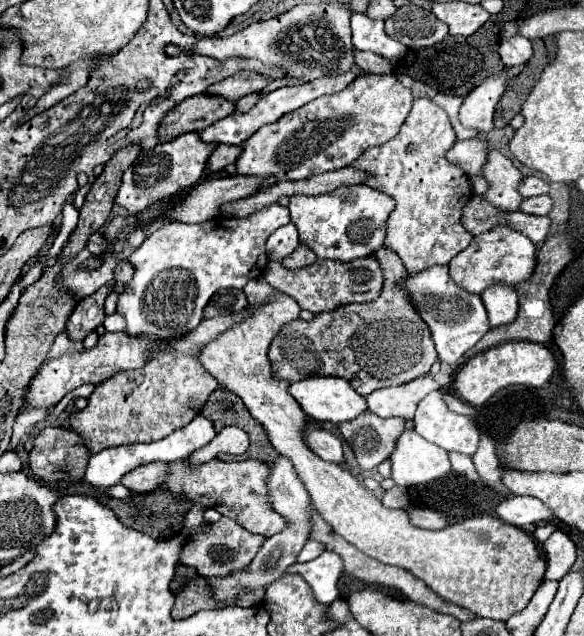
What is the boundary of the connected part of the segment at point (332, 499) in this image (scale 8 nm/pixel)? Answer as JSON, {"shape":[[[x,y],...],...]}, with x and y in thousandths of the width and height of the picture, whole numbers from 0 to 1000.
{"shape":[[[452,437],[428,440],[421,447],[418,459],[425,465],[425,481],[421,484],[432,487],[428,497],[404,506],[394,519],[387,519],[370,535],[363,535],[356,544],[349,544],[349,550],[342,557],[342,569],[373,597],[377,607],[397,613],[401,619],[408,619],[418,629],[428,651],[455,673],[466,701],[483,717],[493,717],[500,723],[510,748],[517,752],[524,770],[531,774],[531,783],[534,783],[545,808],[572,830],[572,836],[579,836],[586,846],[592,846],[599,855],[606,855],[623,871],[637,874],[640,881],[647,881],[654,887],[685,890],[685,893],[699,896],[702,903],[709,903],[712,909],[729,915],[729,921],[736,921],[750,937],[757,937],[760,943],[767,943],[781,953],[798,956],[801,962],[808,962],[822,972],[870,975],[877,965],[897,959],[904,953],[904,947],[911,943],[918,925],[932,912],[935,884],[928,881],[914,846],[908,840],[901,840],[894,830],[873,827],[849,811],[812,811],[812,814],[791,818],[791,821],[774,824],[774,827],[757,830],[757,833],[723,833],[723,830],[702,824],[702,814],[699,814],[695,802],[661,799],[599,742],[586,739],[572,726],[555,726],[524,698],[517,698],[521,695],[517,692],[517,676],[524,670],[524,651],[517,648],[514,635],[497,623],[493,601],[469,597],[462,566],[459,566],[459,547],[462,547],[466,531],[483,519],[483,513],[490,506],[500,506],[514,497],[514,481],[503,469],[497,469],[490,462],[479,462],[473,453],[455,447]]]}

